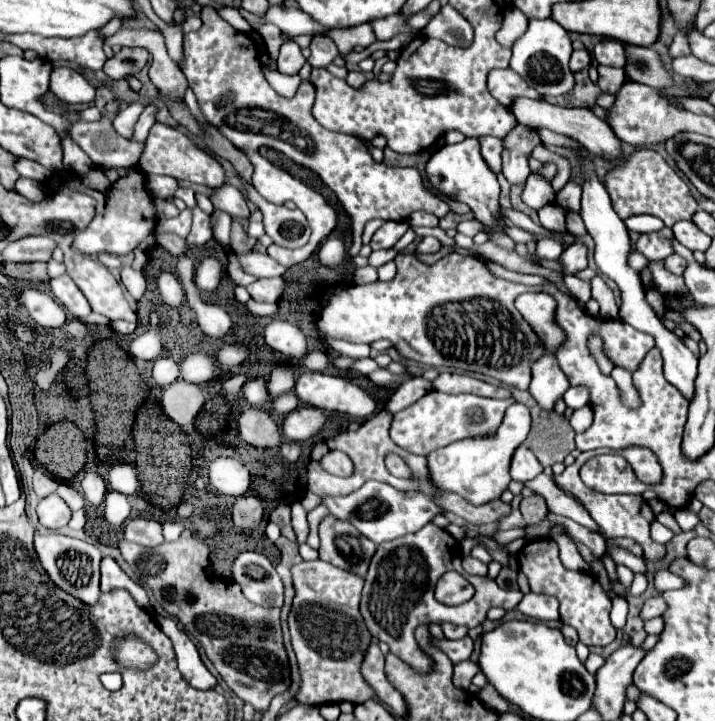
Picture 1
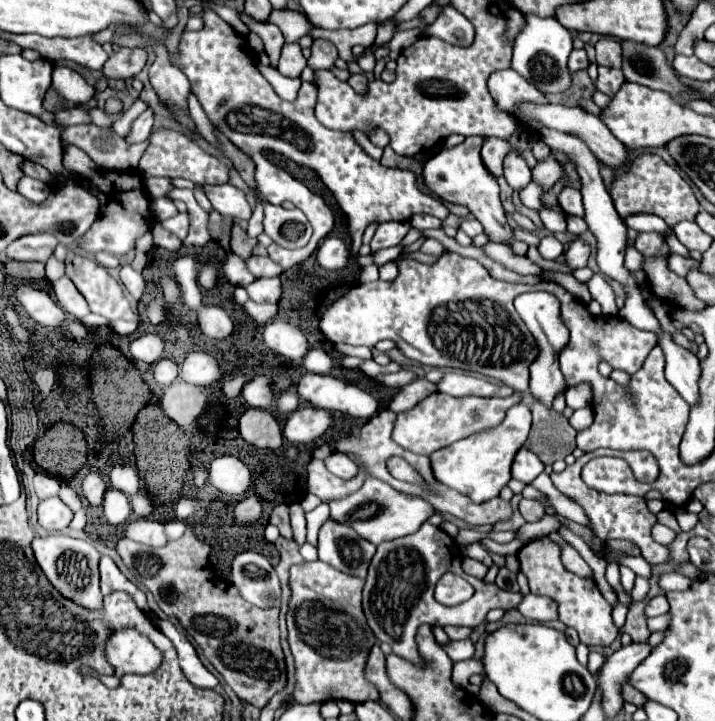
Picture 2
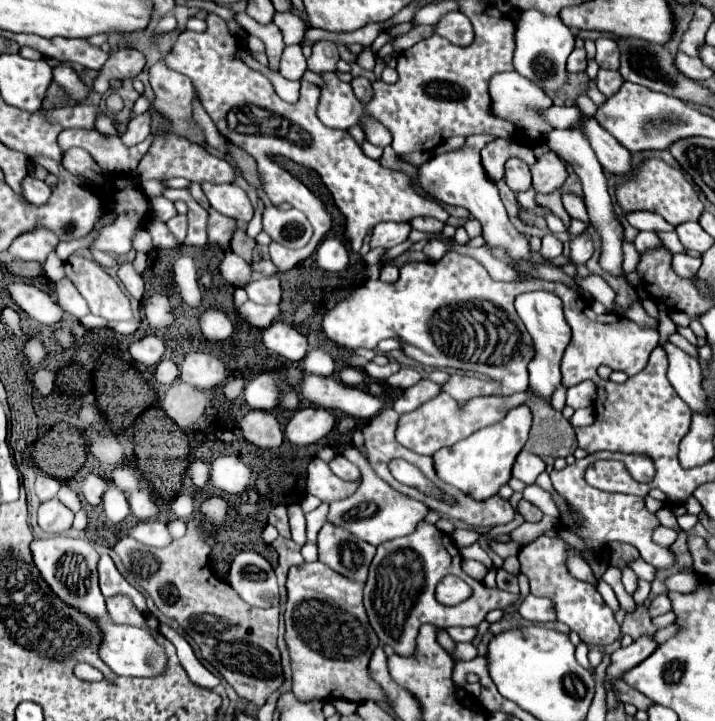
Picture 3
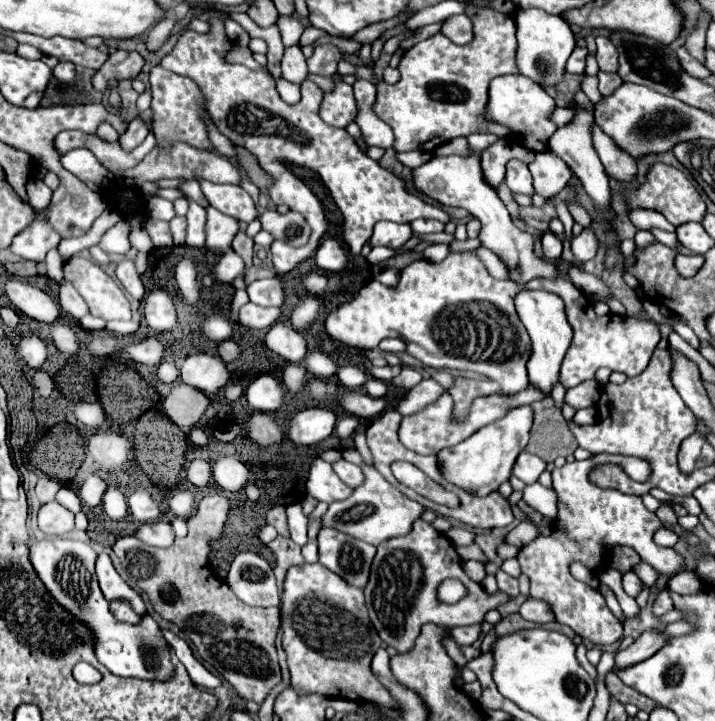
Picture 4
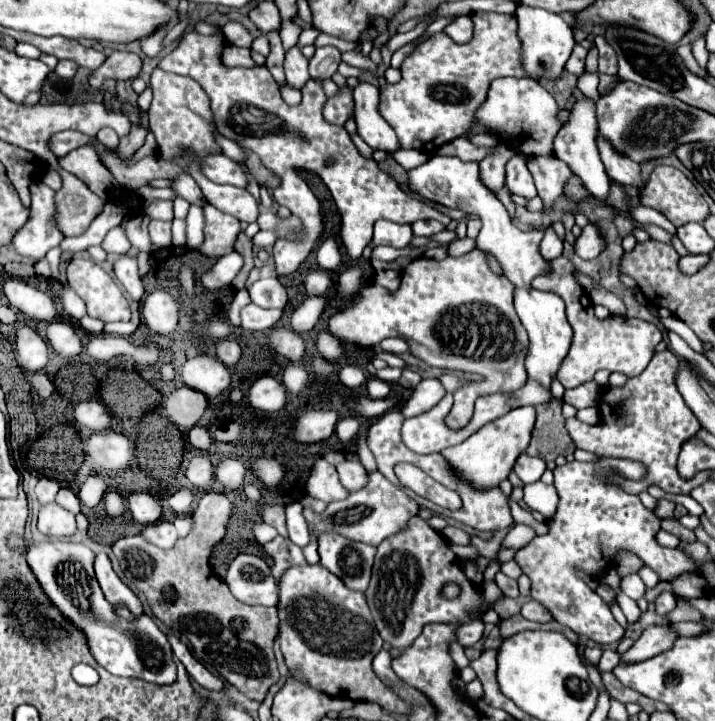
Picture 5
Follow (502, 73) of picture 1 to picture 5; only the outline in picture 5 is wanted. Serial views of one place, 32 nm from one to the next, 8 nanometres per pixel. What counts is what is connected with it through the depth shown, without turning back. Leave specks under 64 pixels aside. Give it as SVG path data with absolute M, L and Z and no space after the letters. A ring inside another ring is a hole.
M496 78L490 84L488 98L486 98L486 108L490 114L476 114L476 126L470 134L480 134L486 130L502 130L504 134L500 136L504 142L520 148L524 154L534 154L534 156L550 156L552 154L552 138L560 130L560 122L556 120L558 114L558 104L556 100L546 92L542 84L538 84L532 78Z

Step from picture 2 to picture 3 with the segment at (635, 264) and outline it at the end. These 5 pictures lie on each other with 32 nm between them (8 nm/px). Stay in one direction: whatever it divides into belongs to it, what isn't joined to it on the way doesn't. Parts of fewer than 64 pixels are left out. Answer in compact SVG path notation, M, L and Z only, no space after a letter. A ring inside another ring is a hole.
M625 240L622 249L624 252L624 260L622 264L624 271L626 273L635 271L640 260L640 254L636 250L634 243Z

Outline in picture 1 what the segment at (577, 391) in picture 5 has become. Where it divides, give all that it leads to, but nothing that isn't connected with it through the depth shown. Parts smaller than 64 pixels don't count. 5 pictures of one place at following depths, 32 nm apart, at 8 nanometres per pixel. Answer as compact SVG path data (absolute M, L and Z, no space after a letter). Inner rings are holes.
M574 386L574 388L568 388L568 392L564 394L564 402L568 408L576 410L576 408L582 408L588 404L588 390L584 386Z

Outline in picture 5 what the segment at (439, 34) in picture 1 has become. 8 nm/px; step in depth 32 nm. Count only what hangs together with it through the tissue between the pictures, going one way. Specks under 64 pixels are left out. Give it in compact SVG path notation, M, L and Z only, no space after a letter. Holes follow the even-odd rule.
M456 16L446 28L444 28L444 32L454 40L454 42L458 42L458 44L466 44L466 42L470 42L470 38L472 38L472 20L470 20L470 16Z

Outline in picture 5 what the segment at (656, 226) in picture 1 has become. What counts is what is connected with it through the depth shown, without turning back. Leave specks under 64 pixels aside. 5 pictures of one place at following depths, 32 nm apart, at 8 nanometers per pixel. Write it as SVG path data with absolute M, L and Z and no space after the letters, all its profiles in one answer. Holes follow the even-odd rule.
M634 206L634 208L632 208L632 218L634 218L636 222L640 222L642 226L656 224L656 226L664 228L664 230L666 230L666 232L670 232L670 234L674 234L674 232L676 232L676 226L674 226L674 224L670 224L670 222L668 222L668 218L666 218L662 212L654 210L654 208Z

